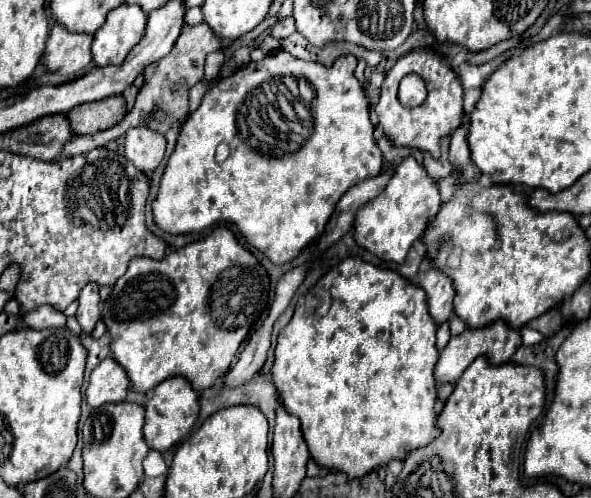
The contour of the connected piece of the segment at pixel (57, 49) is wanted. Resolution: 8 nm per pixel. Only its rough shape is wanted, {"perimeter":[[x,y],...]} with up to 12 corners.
{"perimeter":[[55,25],[43,61],[49,71],[75,75],[93,61],[93,35]]}

